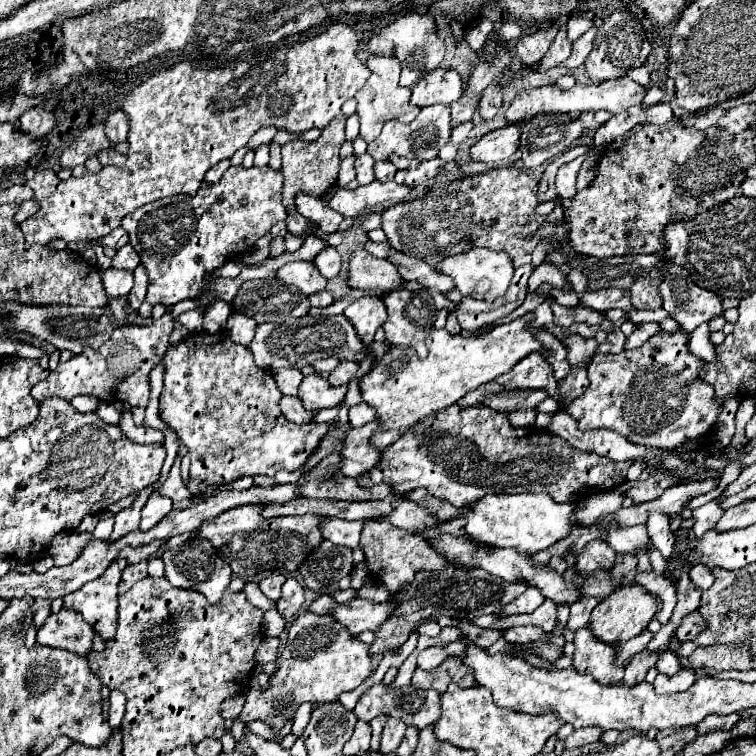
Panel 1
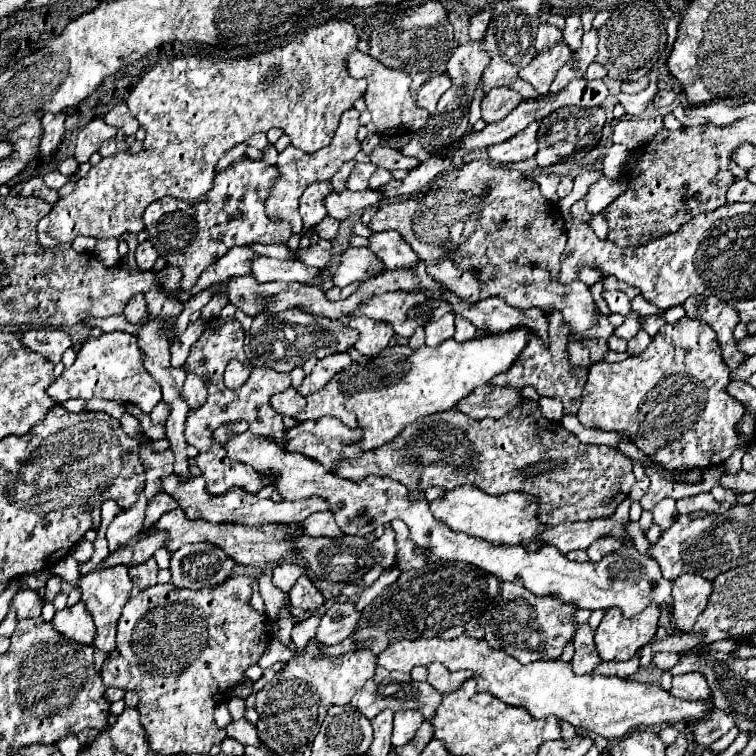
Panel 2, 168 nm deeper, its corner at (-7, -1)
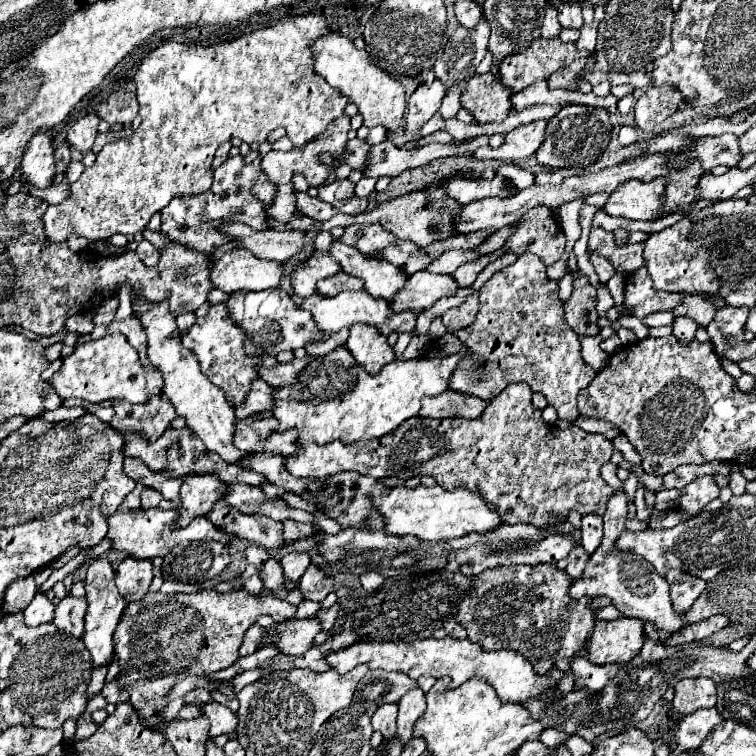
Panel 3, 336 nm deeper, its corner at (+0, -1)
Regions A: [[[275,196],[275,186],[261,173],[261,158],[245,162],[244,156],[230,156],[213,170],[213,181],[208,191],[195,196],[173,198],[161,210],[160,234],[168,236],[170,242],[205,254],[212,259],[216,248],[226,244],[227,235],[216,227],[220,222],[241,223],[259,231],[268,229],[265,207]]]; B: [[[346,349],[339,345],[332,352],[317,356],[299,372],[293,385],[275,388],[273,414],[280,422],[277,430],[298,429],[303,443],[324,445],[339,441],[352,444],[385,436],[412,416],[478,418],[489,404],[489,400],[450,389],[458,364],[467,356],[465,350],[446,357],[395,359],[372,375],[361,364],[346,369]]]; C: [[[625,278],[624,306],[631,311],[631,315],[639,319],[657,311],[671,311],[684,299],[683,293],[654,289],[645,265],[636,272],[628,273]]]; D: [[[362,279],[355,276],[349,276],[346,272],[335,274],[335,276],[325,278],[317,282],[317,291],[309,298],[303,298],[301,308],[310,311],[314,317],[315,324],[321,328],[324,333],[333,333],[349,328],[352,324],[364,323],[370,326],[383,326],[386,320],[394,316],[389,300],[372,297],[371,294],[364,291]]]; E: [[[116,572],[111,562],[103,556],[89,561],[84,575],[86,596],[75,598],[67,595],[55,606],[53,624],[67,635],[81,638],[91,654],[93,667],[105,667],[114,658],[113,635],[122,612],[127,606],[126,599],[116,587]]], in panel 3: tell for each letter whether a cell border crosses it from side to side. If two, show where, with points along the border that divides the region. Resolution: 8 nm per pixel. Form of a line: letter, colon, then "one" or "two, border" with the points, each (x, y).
A: two, border (261, 173), (250, 190), (264, 207)
B: two, border (451, 389), (442, 391), (433, 397), (425, 397), (420, 402), (419, 414)
C: one
D: two, border (362, 289), (346, 290), (332, 296), (321, 295), (317, 290)
E: two, border (85, 596), (86, 611), (84, 630), (81, 637)

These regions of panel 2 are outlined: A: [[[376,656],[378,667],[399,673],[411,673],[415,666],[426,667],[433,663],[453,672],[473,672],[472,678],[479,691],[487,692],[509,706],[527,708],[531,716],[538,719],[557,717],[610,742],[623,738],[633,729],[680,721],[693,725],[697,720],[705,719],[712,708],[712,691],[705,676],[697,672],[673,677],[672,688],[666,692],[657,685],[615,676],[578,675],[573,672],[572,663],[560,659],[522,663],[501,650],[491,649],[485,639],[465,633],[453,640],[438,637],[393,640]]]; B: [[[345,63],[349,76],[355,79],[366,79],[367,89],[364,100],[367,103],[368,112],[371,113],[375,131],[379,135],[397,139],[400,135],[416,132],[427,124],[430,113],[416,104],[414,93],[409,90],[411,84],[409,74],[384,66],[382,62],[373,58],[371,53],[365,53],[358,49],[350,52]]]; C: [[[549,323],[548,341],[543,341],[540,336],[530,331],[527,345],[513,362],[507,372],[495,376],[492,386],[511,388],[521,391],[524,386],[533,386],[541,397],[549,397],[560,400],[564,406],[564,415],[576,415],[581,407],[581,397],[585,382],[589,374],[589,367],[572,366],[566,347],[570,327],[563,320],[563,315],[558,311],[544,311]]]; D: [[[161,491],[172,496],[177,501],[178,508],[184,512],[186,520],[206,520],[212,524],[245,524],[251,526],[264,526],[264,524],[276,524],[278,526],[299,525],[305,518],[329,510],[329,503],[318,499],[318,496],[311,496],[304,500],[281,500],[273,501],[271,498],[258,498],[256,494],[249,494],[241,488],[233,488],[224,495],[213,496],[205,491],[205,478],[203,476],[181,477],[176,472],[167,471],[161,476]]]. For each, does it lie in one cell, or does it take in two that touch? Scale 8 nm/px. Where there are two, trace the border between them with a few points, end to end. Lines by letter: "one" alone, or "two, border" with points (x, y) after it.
A: two, border (669, 693), (683, 699), (710, 702)
B: one
C: one
D: one

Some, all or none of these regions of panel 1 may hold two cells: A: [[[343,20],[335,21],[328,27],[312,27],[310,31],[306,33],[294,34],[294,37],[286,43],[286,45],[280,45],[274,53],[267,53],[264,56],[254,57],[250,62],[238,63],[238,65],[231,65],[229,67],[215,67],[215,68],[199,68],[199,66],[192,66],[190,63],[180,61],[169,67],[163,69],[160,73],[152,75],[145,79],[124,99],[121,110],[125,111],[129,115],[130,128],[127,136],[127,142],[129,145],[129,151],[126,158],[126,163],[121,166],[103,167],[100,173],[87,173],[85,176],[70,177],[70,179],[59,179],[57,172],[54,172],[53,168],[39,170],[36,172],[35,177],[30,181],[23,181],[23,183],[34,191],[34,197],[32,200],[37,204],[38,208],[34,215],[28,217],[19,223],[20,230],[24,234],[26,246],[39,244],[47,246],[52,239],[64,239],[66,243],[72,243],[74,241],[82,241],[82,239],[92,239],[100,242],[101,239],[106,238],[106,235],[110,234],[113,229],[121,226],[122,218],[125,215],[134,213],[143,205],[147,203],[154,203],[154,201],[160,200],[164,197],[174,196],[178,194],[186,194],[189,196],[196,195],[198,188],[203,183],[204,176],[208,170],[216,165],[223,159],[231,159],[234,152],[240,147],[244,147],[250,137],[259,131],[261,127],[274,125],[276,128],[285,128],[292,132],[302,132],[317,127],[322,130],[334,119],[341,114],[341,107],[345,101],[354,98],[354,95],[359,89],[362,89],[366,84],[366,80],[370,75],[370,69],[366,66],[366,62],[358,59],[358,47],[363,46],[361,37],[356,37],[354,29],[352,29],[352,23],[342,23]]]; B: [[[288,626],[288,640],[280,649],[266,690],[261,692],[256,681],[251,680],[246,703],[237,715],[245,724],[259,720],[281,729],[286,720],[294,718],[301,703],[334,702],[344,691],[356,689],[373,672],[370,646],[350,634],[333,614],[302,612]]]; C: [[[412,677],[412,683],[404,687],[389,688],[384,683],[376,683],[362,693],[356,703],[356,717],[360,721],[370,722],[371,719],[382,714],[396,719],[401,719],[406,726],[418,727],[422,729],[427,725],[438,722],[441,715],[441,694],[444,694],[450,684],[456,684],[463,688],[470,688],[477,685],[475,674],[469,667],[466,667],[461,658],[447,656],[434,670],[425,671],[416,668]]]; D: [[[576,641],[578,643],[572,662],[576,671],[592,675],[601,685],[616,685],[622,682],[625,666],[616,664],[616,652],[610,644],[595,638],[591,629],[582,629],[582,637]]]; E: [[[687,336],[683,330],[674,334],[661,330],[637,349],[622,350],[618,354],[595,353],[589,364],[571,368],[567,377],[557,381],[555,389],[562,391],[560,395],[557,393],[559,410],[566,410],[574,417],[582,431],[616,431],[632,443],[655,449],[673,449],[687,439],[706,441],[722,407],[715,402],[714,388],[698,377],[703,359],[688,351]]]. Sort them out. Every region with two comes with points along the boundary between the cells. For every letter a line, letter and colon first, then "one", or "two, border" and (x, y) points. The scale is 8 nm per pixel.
A: one
B: one
C: two, border (411, 684), (416, 688), (434, 689), (441, 693)
D: one
E: two, border (586, 365), (586, 375), (589, 383), (587, 389), (566, 409)

